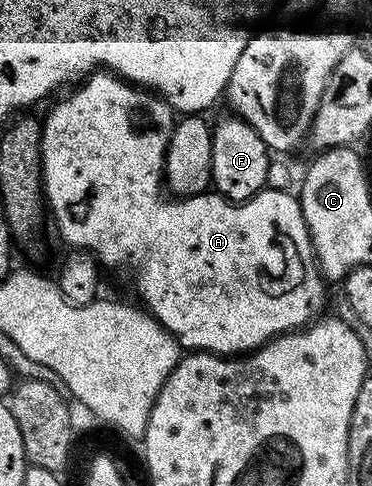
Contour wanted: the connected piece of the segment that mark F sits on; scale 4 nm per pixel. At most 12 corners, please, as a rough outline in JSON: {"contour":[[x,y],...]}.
{"contour":[[236,115],[212,128],[212,188],[243,203],[264,190],[271,151]]}

